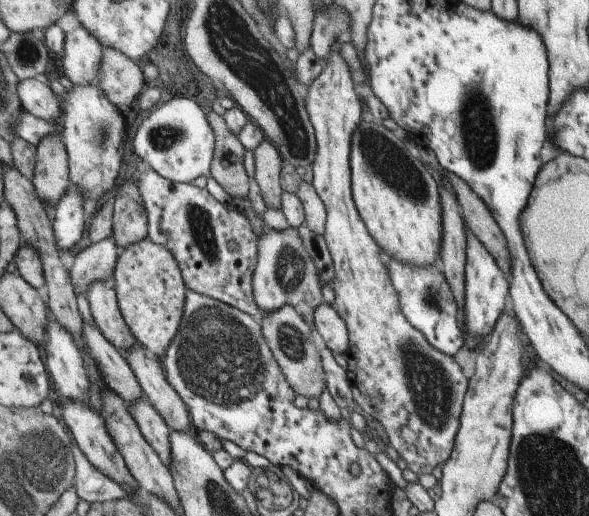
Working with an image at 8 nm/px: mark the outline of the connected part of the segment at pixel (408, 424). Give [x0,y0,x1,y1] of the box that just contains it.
[303,42,468,476]

